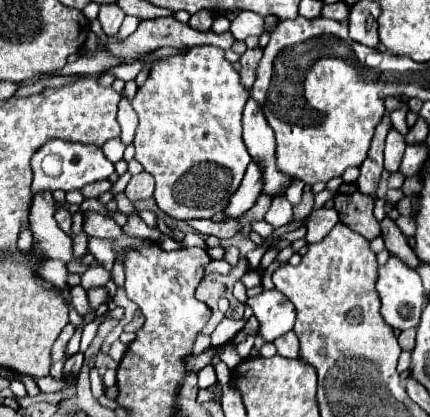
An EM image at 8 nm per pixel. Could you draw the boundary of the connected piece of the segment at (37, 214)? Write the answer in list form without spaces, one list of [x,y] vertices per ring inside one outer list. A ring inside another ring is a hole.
[[[38,192],[34,196],[32,210],[30,210],[30,232],[32,232],[34,248],[38,248],[44,258],[58,258],[62,262],[70,262],[70,260],[78,260],[78,262],[81,262],[82,257],[76,258],[73,254],[72,238],[68,234],[64,234],[60,230],[60,226],[56,224],[54,212],[56,212],[56,202],[54,202],[52,194],[50,192]]]

